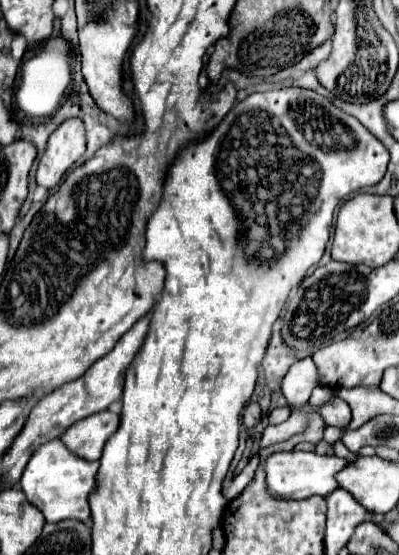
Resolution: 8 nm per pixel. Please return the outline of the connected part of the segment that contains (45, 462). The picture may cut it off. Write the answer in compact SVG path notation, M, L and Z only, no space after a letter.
M52 440L32 452L20 478L20 488L26 500L44 514L46 522L60 522L68 518L86 522L90 518L88 494L96 486L96 472L98 462L78 458L60 440Z

